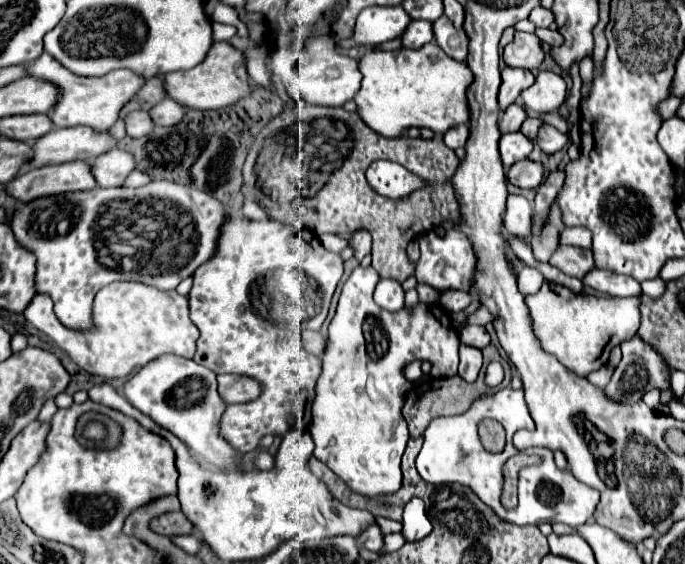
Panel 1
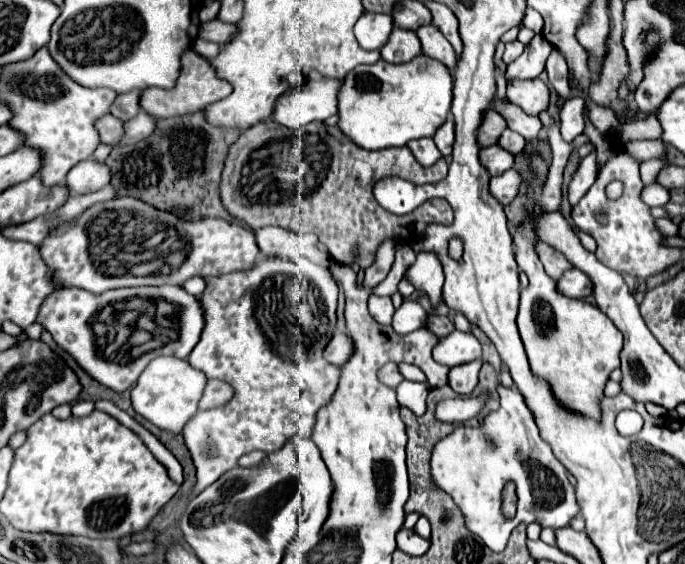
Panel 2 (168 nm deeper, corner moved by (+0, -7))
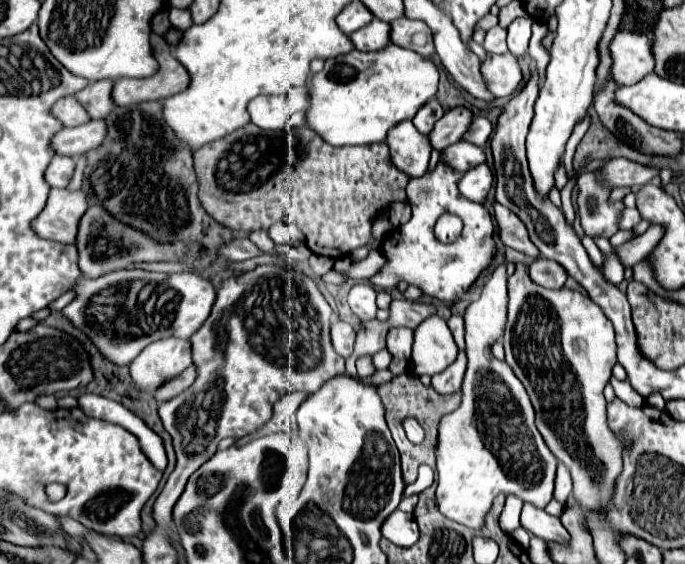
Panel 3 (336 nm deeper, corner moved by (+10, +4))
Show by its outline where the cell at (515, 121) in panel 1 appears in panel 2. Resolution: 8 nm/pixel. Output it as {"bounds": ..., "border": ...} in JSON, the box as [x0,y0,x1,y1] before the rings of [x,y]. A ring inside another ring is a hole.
{"bounds":[479,108,507,146],"border":[[[493,108],[485,114],[483,118],[483,124],[479,128],[479,146],[491,146],[491,144],[497,144],[499,142],[499,136],[501,132],[507,128],[507,122],[503,120],[503,116],[499,116],[499,112],[495,112]]]}

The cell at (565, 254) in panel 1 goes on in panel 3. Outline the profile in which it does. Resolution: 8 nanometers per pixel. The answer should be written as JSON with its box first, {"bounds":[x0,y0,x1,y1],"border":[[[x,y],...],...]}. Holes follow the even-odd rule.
{"bounds":[493,201,539,257],"border":[[[497,201],[493,203],[495,209],[495,221],[497,221],[497,229],[499,229],[499,239],[503,241],[503,245],[513,247],[529,257],[537,257],[539,251],[537,247],[531,243],[527,229],[523,225],[523,221],[509,209],[505,209],[503,205],[499,205]]]}

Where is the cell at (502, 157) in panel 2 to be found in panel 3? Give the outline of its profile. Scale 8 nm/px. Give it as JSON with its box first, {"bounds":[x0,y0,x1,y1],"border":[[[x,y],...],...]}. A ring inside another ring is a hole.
{"bounds":[441,141,485,173],"border":[[[459,141],[457,145],[449,145],[447,149],[441,151],[441,161],[459,173],[465,173],[471,167],[485,163],[485,153],[481,147],[477,147],[473,143]]]}

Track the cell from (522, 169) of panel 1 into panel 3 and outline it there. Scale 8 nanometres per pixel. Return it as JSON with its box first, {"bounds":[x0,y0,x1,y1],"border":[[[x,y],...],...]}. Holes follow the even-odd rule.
{"bounds":[459,163,493,203],"border":[[[485,163],[469,169],[461,181],[459,181],[459,193],[461,197],[469,199],[469,201],[475,201],[475,203],[483,203],[489,189],[493,185],[493,175],[489,171],[489,167]]]}

